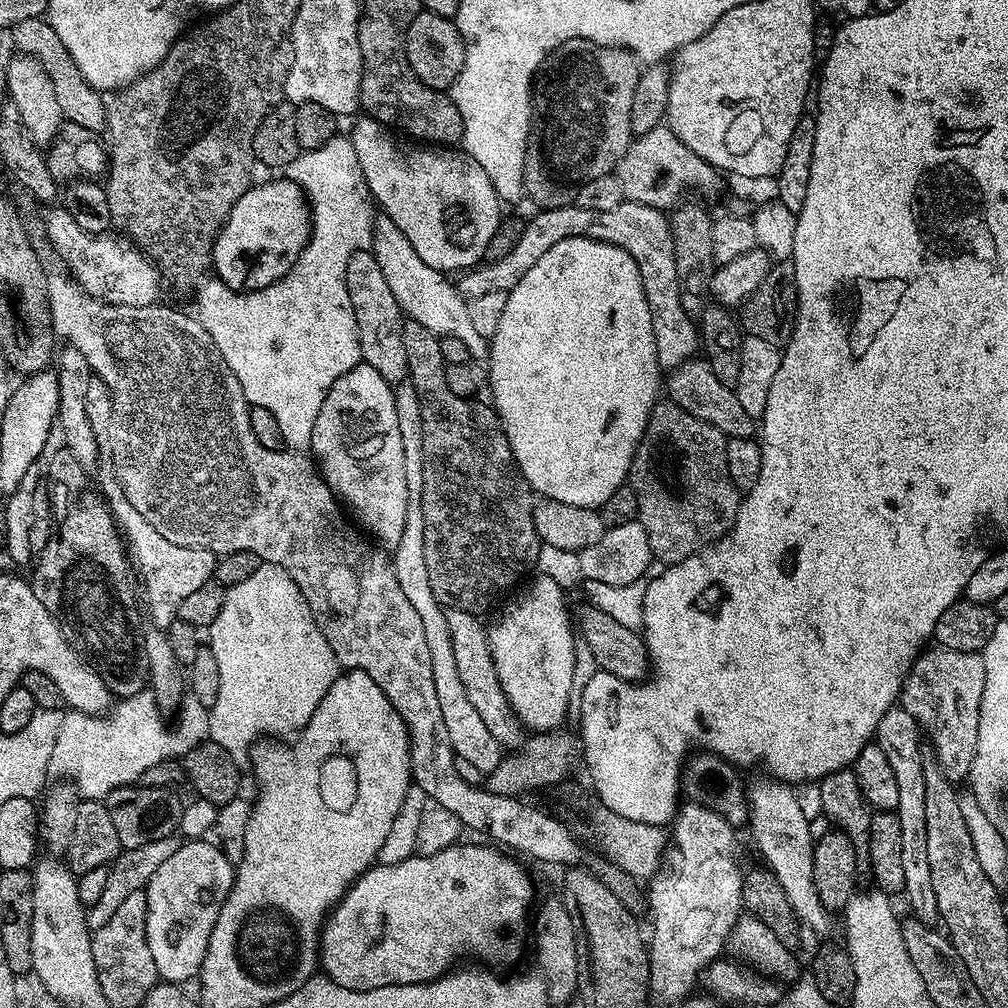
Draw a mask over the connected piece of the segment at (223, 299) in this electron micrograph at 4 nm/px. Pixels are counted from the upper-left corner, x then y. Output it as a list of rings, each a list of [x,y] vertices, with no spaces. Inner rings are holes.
[[[337,134],[333,136],[330,142],[326,142],[326,146],[318,146],[309,152],[301,151],[300,155],[294,158],[294,162],[288,165],[286,176],[287,179],[295,182],[304,191],[304,195],[308,198],[308,207],[312,213],[312,233],[308,236],[308,244],[301,250],[296,264],[278,282],[253,292],[230,294],[226,285],[219,278],[213,279],[213,284],[201,283],[194,292],[194,297],[196,296],[194,315],[206,330],[206,334],[210,334],[210,338],[214,338],[214,346],[218,346],[218,354],[222,354],[222,358],[226,362],[226,366],[230,366],[234,378],[238,378],[238,386],[242,386],[242,394],[248,400],[249,405],[262,406],[266,410],[270,410],[270,414],[274,414],[274,418],[278,421],[278,426],[282,430],[285,445],[292,450],[304,450],[309,447],[314,434],[314,422],[318,419],[318,410],[322,410],[322,402],[326,402],[326,394],[330,390],[330,386],[334,386],[334,382],[338,382],[338,378],[342,378],[342,374],[346,374],[346,370],[354,370],[354,366],[361,363],[358,322],[354,322],[354,306],[350,306],[350,298],[346,294],[344,279],[346,278],[346,262],[350,262],[352,253],[371,249],[374,204],[364,187],[364,175],[360,172],[354,154],[354,146],[347,135]]]

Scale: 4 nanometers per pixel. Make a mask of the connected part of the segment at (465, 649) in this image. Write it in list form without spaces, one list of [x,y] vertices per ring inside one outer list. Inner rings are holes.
[[[457,608],[447,609],[448,625],[450,626],[450,642],[454,642],[454,663],[458,666],[458,678],[462,678],[462,686],[466,686],[466,695],[474,710],[486,722],[486,730],[494,734],[501,749],[515,750],[526,736],[525,729],[517,720],[502,684],[498,682],[494,670],[494,658],[488,645],[488,628],[481,617],[475,612],[463,612]]]

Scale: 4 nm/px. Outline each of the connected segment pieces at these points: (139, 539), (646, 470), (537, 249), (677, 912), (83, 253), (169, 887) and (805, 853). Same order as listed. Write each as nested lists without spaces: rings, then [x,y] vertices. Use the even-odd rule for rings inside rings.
[[[107,474],[98,483],[99,491],[102,493],[112,517],[116,519],[116,527],[120,529],[123,539],[126,541],[126,552],[131,563],[140,567],[140,580],[144,583],[144,596],[148,599],[148,616],[155,627],[166,630],[170,622],[178,619],[180,603],[189,596],[193,590],[198,590],[208,580],[216,575],[217,553],[211,552],[209,548],[183,548],[166,538],[155,534],[146,533],[146,522],[134,506],[124,497],[124,491],[115,475]]]
[[[667,398],[661,399],[652,408],[648,425],[632,459],[627,483],[638,498],[636,515],[646,530],[653,561],[661,560],[664,566],[682,562],[722,539],[736,523],[736,511],[740,509],[742,493],[734,486],[726,466],[728,441],[729,437],[723,436],[713,424],[702,422],[702,418],[694,418],[694,414],[686,414],[682,406]]]
[[[625,202],[614,206],[614,210],[582,210],[575,203],[565,208],[546,208],[525,223],[522,238],[518,238],[510,254],[489,260],[475,268],[467,269],[459,277],[458,287],[464,299],[469,301],[493,290],[509,293],[514,286],[550,250],[566,238],[581,236],[598,242],[606,242],[626,250],[642,274],[642,290],[646,290],[646,302],[650,306],[650,322],[654,326],[654,346],[661,369],[671,370],[693,359],[698,352],[698,324],[679,301],[679,286],[675,274],[675,249],[672,246],[669,217],[659,208]]]
[[[684,802],[679,805],[678,811],[670,824],[670,843],[664,850],[663,857],[660,862],[660,869],[656,871],[655,876],[651,877],[646,884],[646,904],[652,907],[652,936],[650,932],[650,947],[648,950],[648,969],[650,970],[650,982],[648,983],[648,991],[653,997],[656,996],[664,1004],[676,1004],[687,1001],[693,995],[692,987],[696,984],[696,979],[701,979],[702,973],[707,969],[713,960],[721,955],[720,952],[725,951],[726,945],[729,943],[732,935],[732,927],[736,925],[736,921],[742,915],[742,882],[744,881],[744,872],[740,864],[736,861],[736,832],[737,829],[726,822],[726,818],[722,818],[714,810],[710,810],[701,804]]]
[[[62,206],[53,207],[48,211],[52,210],[53,212],[48,212],[44,216],[44,232],[48,235],[53,250],[60,255],[61,262],[65,264],[61,265],[68,275],[86,290],[86,294],[111,304],[126,306],[146,306],[161,299],[160,269],[139,248],[112,234],[86,234],[86,230],[82,230],[82,226],[78,226],[78,222],[74,222],[74,218],[70,218],[70,214]]]
[[[201,838],[181,843],[180,848],[174,850],[174,854],[170,854],[170,858],[166,858],[166,862],[162,862],[162,866],[158,866],[158,870],[154,870],[147,888],[144,889],[146,910],[148,911],[146,914],[146,942],[150,942],[150,955],[154,957],[156,975],[161,981],[179,986],[187,985],[187,980],[195,981],[199,977],[200,967],[206,958],[206,946],[210,942],[210,934],[214,930],[214,922],[218,922],[218,910],[222,910],[222,902],[226,902],[234,879],[234,865],[227,860],[226,854],[215,843],[207,844],[206,841],[207,839]]]
[[[760,774],[753,784],[746,788],[748,794],[748,822],[752,828],[752,840],[760,851],[763,863],[778,878],[778,886],[786,890],[786,898],[794,910],[796,919],[805,929],[812,932],[828,932],[832,928],[833,913],[822,906],[818,890],[814,886],[814,847],[813,825],[802,814],[798,806],[795,791],[783,780],[777,780],[767,774]]]

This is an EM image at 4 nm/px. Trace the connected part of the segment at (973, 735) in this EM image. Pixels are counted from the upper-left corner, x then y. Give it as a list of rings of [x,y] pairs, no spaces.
[[[939,646],[921,651],[920,657],[908,671],[904,679],[904,688],[900,691],[899,703],[920,724],[923,735],[932,743],[934,759],[946,778],[960,782],[967,777],[978,750],[978,710],[982,710],[982,690],[986,687],[986,666],[979,652],[959,652]]]

